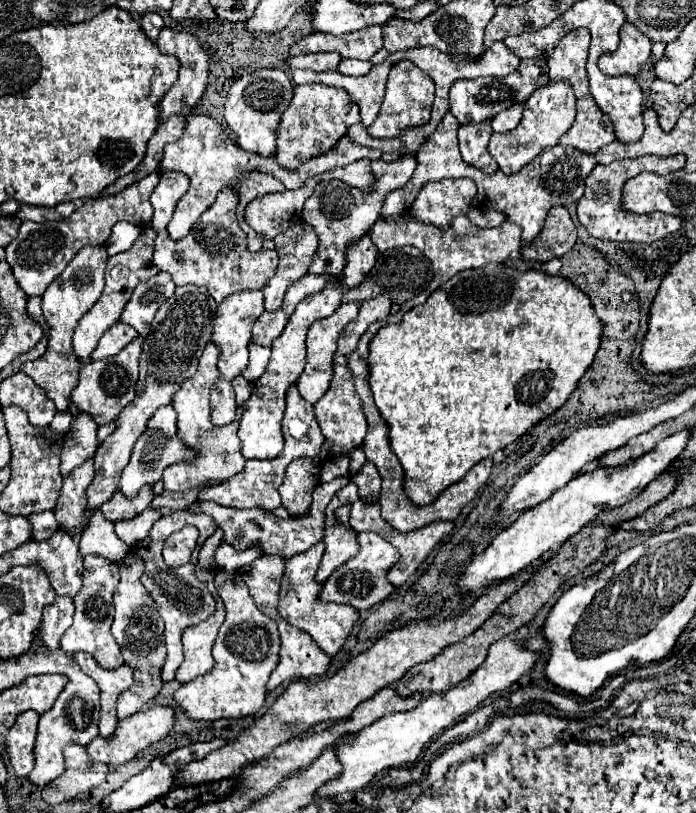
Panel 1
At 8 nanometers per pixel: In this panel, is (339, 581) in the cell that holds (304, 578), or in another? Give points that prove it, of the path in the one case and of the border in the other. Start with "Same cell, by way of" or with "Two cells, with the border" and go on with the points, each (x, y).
Two cells, with the border (322, 585), (321, 592), (318, 594), (317, 597), (318, 602), (345, 604), (348, 606), (352, 606), (352, 608), (359, 610), (361, 613)

